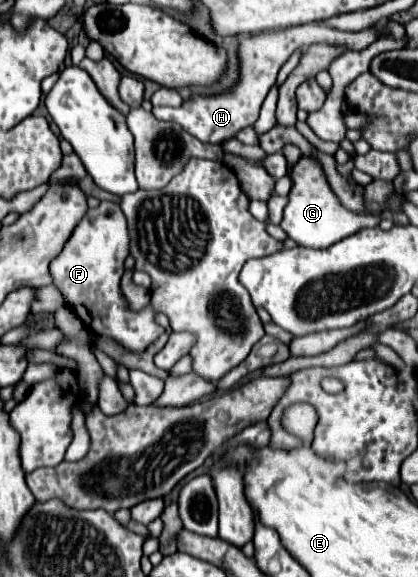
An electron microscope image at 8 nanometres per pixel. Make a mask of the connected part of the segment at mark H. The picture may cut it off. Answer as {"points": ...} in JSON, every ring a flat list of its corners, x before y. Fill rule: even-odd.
{"points":[[301,24,301,26,283,28,277,32,259,32,259,34,239,36,237,38,239,80,233,88,227,88,225,92,215,94,215,96,193,96,191,100,183,102,179,108,153,108,153,114,155,118,163,122,169,122,169,120,177,122,201,142,223,144,225,140,233,138,239,130,255,124,255,120,259,118,261,104,277,80,277,72,281,70,281,66,287,62,287,58,293,54,295,48,307,48,311,42,331,42,331,44,347,44,351,46,351,50,363,50,371,42,375,42,377,34,379,32,375,32,375,26,367,30,359,30,359,32,341,32,341,30,327,28,327,26]]}

